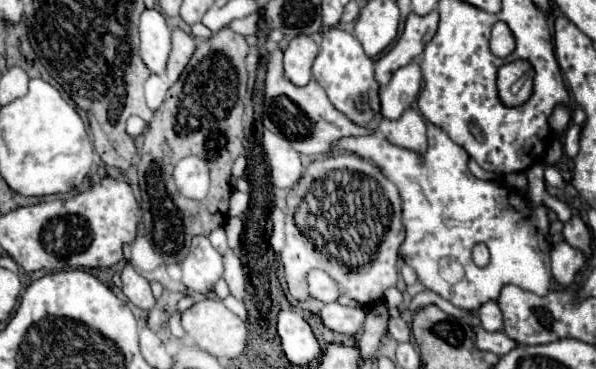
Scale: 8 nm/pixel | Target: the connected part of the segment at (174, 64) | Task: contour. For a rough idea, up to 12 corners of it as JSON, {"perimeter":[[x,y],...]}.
{"perimeter":[[173,30],[167,78],[175,82],[195,52],[195,38]]}

